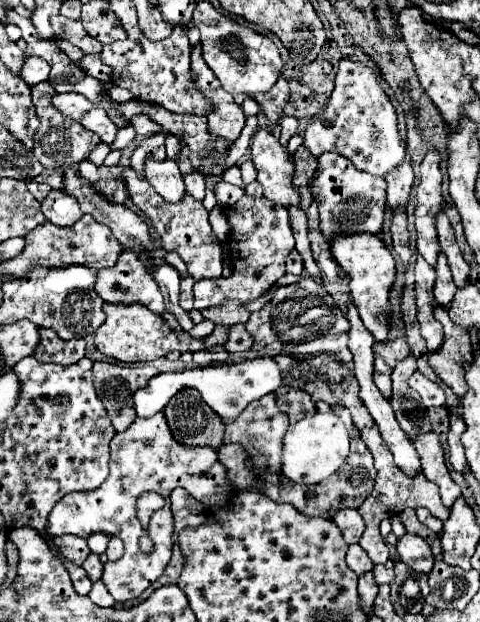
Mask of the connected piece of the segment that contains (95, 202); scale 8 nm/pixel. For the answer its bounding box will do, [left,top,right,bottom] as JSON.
[65,169,151,249]

